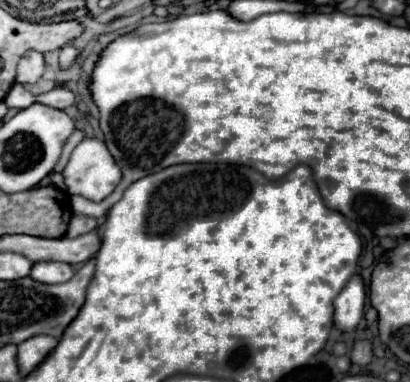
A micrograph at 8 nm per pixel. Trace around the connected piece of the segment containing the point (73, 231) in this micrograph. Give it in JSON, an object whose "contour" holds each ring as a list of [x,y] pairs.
{"contour":[[[74,216],[70,220],[70,226],[68,226],[68,232],[66,236],[68,238],[78,238],[82,234],[88,234],[96,228],[96,220],[94,218],[86,218],[86,216]]]}

